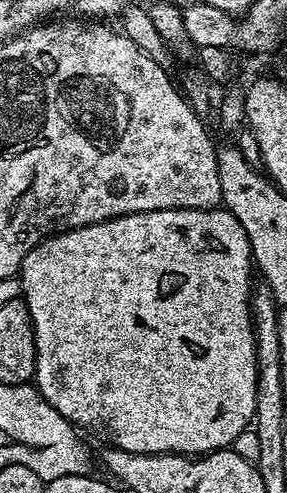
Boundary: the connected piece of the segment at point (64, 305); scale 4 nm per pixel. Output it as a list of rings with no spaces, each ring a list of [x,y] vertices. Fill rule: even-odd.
[[[156,210],[112,218],[55,234],[39,243],[23,260],[19,271],[21,294],[33,321],[37,349],[36,389],[54,408],[86,435],[98,434],[110,447],[132,454],[183,454],[200,456],[234,445],[233,441],[250,429],[257,395],[257,353],[253,335],[251,295],[255,263],[247,232],[230,210]]]

